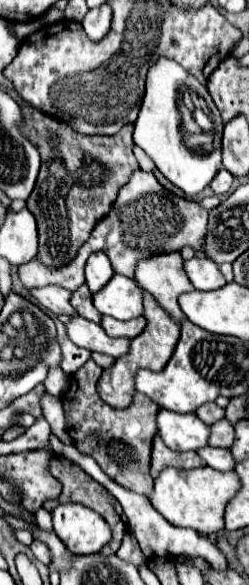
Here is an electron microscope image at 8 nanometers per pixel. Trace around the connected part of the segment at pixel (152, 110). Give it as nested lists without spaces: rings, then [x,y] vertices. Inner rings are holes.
[[[161,57],[157,63],[153,63],[147,71],[147,83],[145,83],[145,97],[139,111],[139,117],[135,121],[135,145],[139,145],[157,165],[157,169],[173,183],[177,185],[187,197],[195,197],[201,193],[217,175],[221,169],[221,135],[217,133],[217,145],[213,145],[211,155],[197,155],[183,143],[181,133],[181,115],[177,109],[177,93],[181,85],[189,85],[193,77],[173,59]]]

